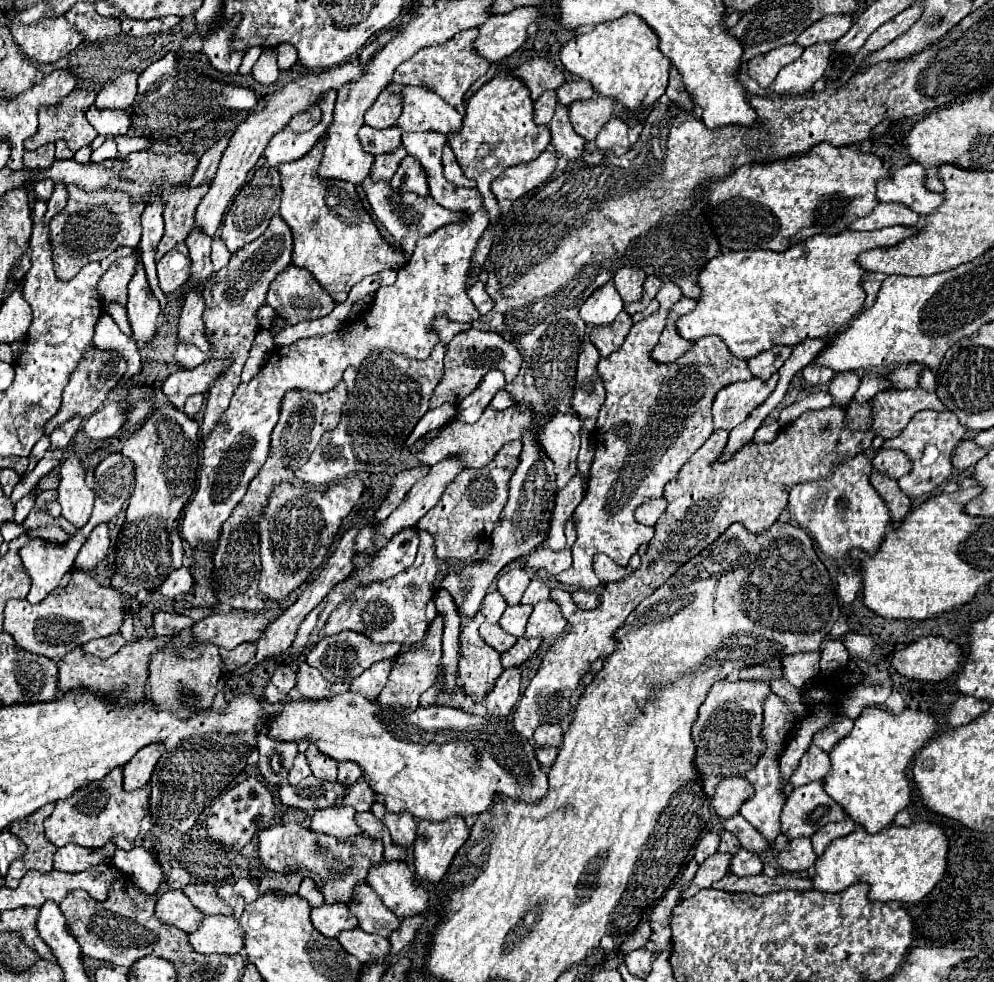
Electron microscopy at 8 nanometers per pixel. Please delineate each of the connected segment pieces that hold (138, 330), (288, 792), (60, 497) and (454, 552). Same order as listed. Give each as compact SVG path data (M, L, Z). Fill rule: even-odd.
M139 263L139 269L129 285L129 301L127 301L127 319L131 323L133 339L139 345L151 345L157 333L159 315L161 315L159 301L151 295L145 279L145 269Z
M305 777L299 785L281 785L277 791L277 799L285 807L301 809L301 811L317 811L335 805L335 799L339 793L343 793L347 787L327 783L327 781L315 781L315 777Z
M69 445L69 451L65 453L65 461L61 463L61 485L59 485L59 489L57 489L57 501L59 501L61 507L63 507L63 513L61 513L61 515L63 515L71 525L75 525L77 529L81 529L81 527L85 527L87 521L89 521L89 515L91 515L91 509L93 509L93 497L95 497L95 493L85 485L85 469L83 469L79 457L73 455L71 449L73 449L73 445Z
M511 441L511 445L505 445L483 469L463 469L445 489L439 503L419 519L417 529L433 535L439 559L467 559L477 551L479 543L489 541L495 521L507 503L509 479L519 465L521 447L521 441Z

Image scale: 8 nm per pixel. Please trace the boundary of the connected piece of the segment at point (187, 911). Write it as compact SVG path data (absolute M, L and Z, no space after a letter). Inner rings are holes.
M167 891L157 899L155 905L155 915L167 923L167 925L175 925L177 929L185 931L185 933L193 933L199 923L203 921L203 913L191 905L191 901L187 899L187 895L183 891Z

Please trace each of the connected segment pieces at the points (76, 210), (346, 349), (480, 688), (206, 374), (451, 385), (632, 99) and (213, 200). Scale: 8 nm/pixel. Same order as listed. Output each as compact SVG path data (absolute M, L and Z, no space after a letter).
M67 185L67 189L69 201L65 209L49 221L55 273L59 279L75 277L83 265L105 259L121 245L137 249L141 241L141 213L145 209L143 199L135 203L125 191L113 189L97 189L91 193L77 185Z
M403 133L405 149L419 159L427 171L431 197L445 209L467 213L467 221L443 225L431 235L421 237L409 263L397 273L397 281L389 287L379 287L373 305L351 319L349 329L341 327L339 331L321 337L299 339L293 345L279 347L249 383L241 383L235 389L217 427L203 439L205 447L199 485L187 503L181 521L181 535L191 547L199 541L215 543L219 539L223 521L243 499L249 481L267 459L271 429L279 419L279 403L287 389L325 393L341 381L341 375L349 365L359 367L363 357L373 349L391 349L411 359L427 359L431 349L439 343L431 331L431 323L437 315L449 315L449 319L457 323L471 323L479 317L479 311L465 293L465 281L471 269L471 253L475 253L475 245L489 225L489 215L477 189L459 189L445 181L441 167L441 149L445 143L447 137L443 137L443 133Z
M477 613L467 625L463 625L459 637L457 677L461 679L465 695L475 703L481 703L491 693L497 677L503 673L501 655L479 637L479 625L483 621L483 613Z
M205 361L203 365L195 367L195 369L189 369L189 371L177 371L173 375L167 377L167 381L163 383L163 393L167 395L169 403L183 411L183 405L185 405L185 399L189 395L195 395L195 393L205 393L209 389L209 383L219 375L219 369L223 369L219 365L219 361Z
M469 329L469 331L463 331L459 335L453 337L453 341L447 345L447 351L445 351L445 371L443 371L443 377L439 381L439 385L433 389L433 395L429 399L429 407L439 407L443 403L449 403L453 407L457 407L469 393L473 393L481 379L485 377L487 371L491 369L499 369L503 371L505 375L505 381L511 383L519 369L521 369L521 355L517 351L517 347L509 341L505 341L503 337L499 337L499 333L491 333L491 331L479 331L479 329Z
M631 13L597 25L591 33L579 35L571 39L559 53L563 67L587 79L593 89L597 89L605 97L615 97L621 105L629 107L631 111L639 111L643 107L651 107L667 87L669 79L669 59L659 51L659 39L655 37L653 29L643 23L641 17Z
M353 61L353 63L343 63L343 65L335 67L335 69L323 71L323 73L319 73L319 75L307 75L307 77L301 77L301 79L297 79L297 81L287 83L283 89L275 91L275 93L267 99L265 107L253 111L253 113L247 117L247 121L243 121L243 123L237 127L235 137L231 137L229 147L225 149L225 153L223 153L223 157L221 157L221 165L219 165L219 171L217 171L217 175L215 175L215 179L213 179L213 185L211 185L211 189L207 191L207 195L201 199L201 203L199 203L197 211L195 211L195 229L201 229L205 235L215 237L229 199L231 199L231 197L235 195L235 191L245 183L247 173L249 173L249 171L255 167L255 163L259 161L259 157L263 155L263 149L267 147L267 143L271 141L271 137L273 137L279 129L283 129L283 127L289 123L289 119L291 119L293 115L303 113L303 111L307 111L311 105L315 105L315 101L317 101L317 97L321 97L321 93L325 93L325 91L329 91L329 89L335 89L335 91L337 91L337 89L341 89L345 83L349 83L349 81L353 81L353 79L359 79L361 75L363 75L363 69L361 69L361 65L355 63L355 61Z

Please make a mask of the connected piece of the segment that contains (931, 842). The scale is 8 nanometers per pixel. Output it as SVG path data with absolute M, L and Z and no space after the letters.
M911 823L909 827L889 825L881 833L867 835L865 829L855 829L853 833L835 839L821 857L815 861L815 875L811 877L813 889L827 893L841 893L849 885L863 881L869 885L869 901L899 901L899 903L919 903L943 877L947 867L947 837L943 829L933 823Z

